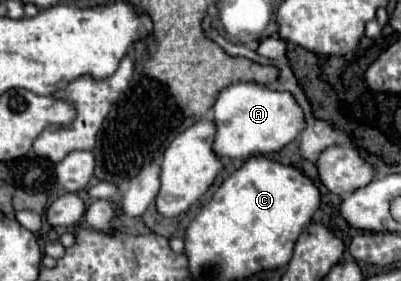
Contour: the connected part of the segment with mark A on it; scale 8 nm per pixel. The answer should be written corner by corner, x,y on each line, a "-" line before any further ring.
240,82
220,92
214,104
214,122
218,128
214,152
220,158
248,158
278,152
296,140
296,136
304,130
304,110
290,92
272,90
258,82

